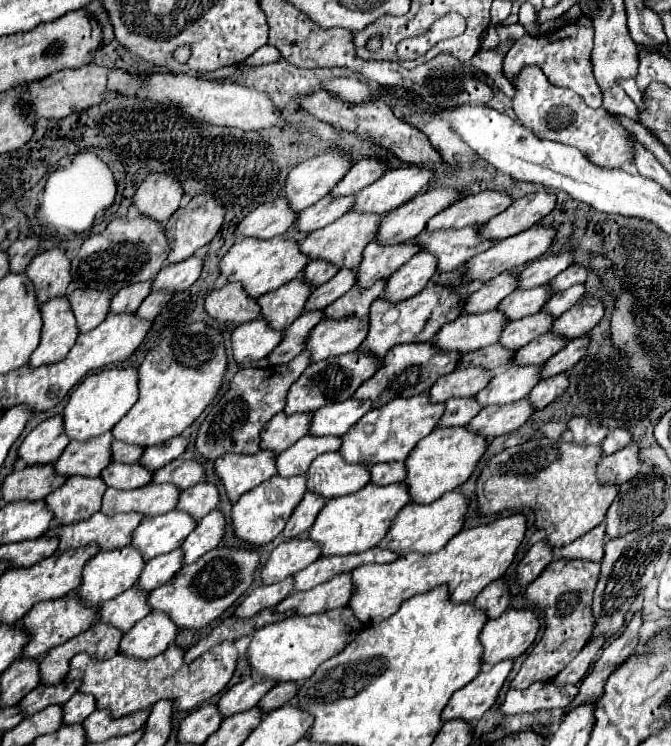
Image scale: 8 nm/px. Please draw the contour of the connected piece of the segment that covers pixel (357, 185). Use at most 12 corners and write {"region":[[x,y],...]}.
{"region":[[364,157],[330,191],[354,195],[382,177],[386,163]]}

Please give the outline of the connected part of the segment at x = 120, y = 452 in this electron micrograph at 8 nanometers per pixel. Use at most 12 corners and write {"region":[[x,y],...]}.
{"region":[[112,443],[112,461],[136,463],[142,447]]}

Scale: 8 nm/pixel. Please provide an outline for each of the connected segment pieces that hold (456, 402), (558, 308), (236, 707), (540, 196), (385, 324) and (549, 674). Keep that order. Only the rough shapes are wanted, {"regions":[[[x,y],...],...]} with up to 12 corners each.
{"regions":[[[450,399],[436,427],[464,427],[482,407]],[[584,285],[556,293],[542,307],[554,317],[568,311],[584,295]],[[248,677],[218,699],[222,717],[242,713],[274,687],[274,681]],[[548,191],[516,199],[480,227],[498,241],[522,233],[556,205]],[[432,285],[392,305],[376,299],[360,349],[428,343],[464,295]],[[554,559],[522,595],[546,627],[510,689],[554,679],[586,645],[600,563]]]}

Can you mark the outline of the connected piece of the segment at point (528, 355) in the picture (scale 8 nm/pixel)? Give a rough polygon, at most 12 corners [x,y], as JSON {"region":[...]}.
{"region":[[546,333],[518,349],[512,365],[542,365],[566,339]]}

